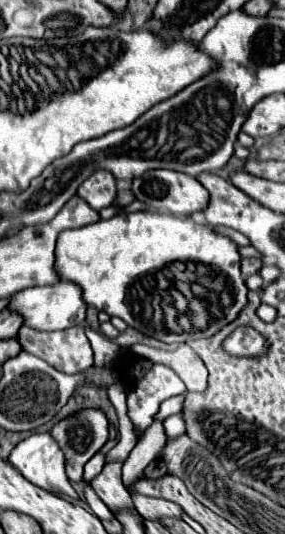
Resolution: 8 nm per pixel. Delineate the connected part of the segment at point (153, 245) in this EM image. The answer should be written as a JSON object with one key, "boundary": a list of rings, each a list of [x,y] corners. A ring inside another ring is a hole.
{"boundary":[[[151,211],[117,213],[107,221],[97,221],[81,229],[63,231],[57,237],[57,249],[55,249],[55,271],[59,279],[77,283],[83,291],[83,301],[87,305],[95,307],[97,311],[105,311],[111,317],[121,317],[129,327],[165,343],[179,343],[179,339],[187,341],[195,337],[211,337],[239,315],[239,311],[247,301],[247,287],[239,271],[239,261],[241,257],[237,253],[237,245],[231,239],[217,235],[207,225],[199,225],[191,217],[175,217]],[[175,261],[201,263],[211,271],[213,279],[219,279],[219,291],[209,291],[209,305],[213,305],[213,311],[209,311],[209,307],[205,311],[211,317],[205,329],[193,331],[189,315],[183,315],[187,329],[183,329],[183,325],[179,323],[179,309],[175,307],[175,299],[171,295],[173,283],[165,277],[165,267],[169,267]]]}

